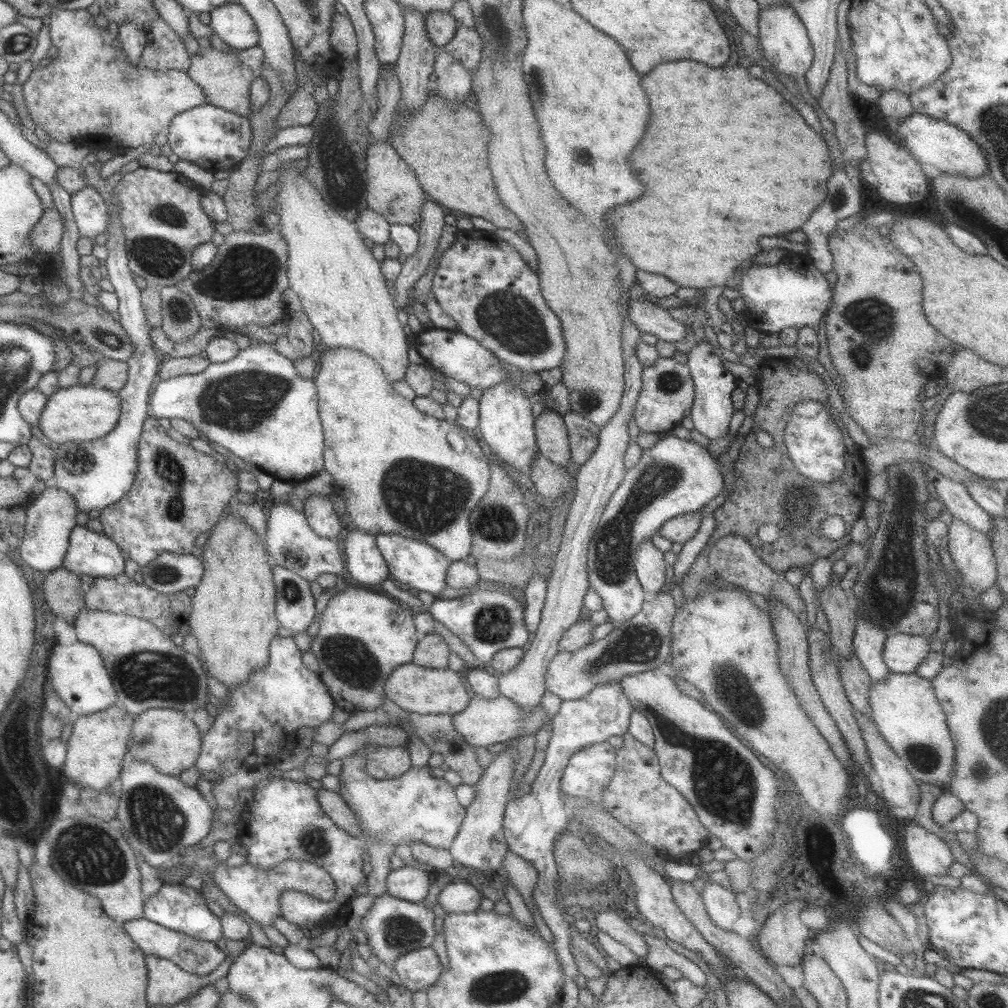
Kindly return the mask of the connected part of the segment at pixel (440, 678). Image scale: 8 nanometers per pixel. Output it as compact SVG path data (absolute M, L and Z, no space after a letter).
M413 663L398 666L384 685L386 698L400 708L416 714L450 714L462 712L472 699L460 672L451 669L422 667Z

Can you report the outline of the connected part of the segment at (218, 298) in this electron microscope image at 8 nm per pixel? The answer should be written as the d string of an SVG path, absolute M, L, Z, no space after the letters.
M279 227L268 229L263 234L234 230L225 235L224 242L218 246L218 252L210 266L201 271L192 271L184 280L177 282L175 287L192 299L204 328L222 326L224 329L232 329L245 327L247 324L268 327L278 322L280 316L289 315L286 302L282 299L282 292L289 288L287 256L288 247Z

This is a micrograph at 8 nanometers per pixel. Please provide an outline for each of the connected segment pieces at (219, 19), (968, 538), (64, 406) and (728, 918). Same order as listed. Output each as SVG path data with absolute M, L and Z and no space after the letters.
M228 2L209 12L214 33L231 49L239 52L259 45L259 33L254 19L239 4Z
M953 518L948 526L947 548L964 586L983 593L995 585L997 561L986 534L972 530L966 522Z
M78 384L68 388L60 387L49 396L37 426L55 447L65 442L92 442L114 430L120 413L121 402L118 393L95 388L92 384Z
M708 876L698 885L710 918L720 928L734 931L733 924L742 912L738 907L738 903L736 903L736 895L731 888L716 883Z

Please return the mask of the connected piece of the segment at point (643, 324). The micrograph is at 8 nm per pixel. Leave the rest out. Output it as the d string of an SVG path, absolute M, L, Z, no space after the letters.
M645 298L628 301L627 317L642 334L654 334L666 342L676 343L684 340L688 329L694 333L691 326L686 328L684 323L670 316L667 310Z

